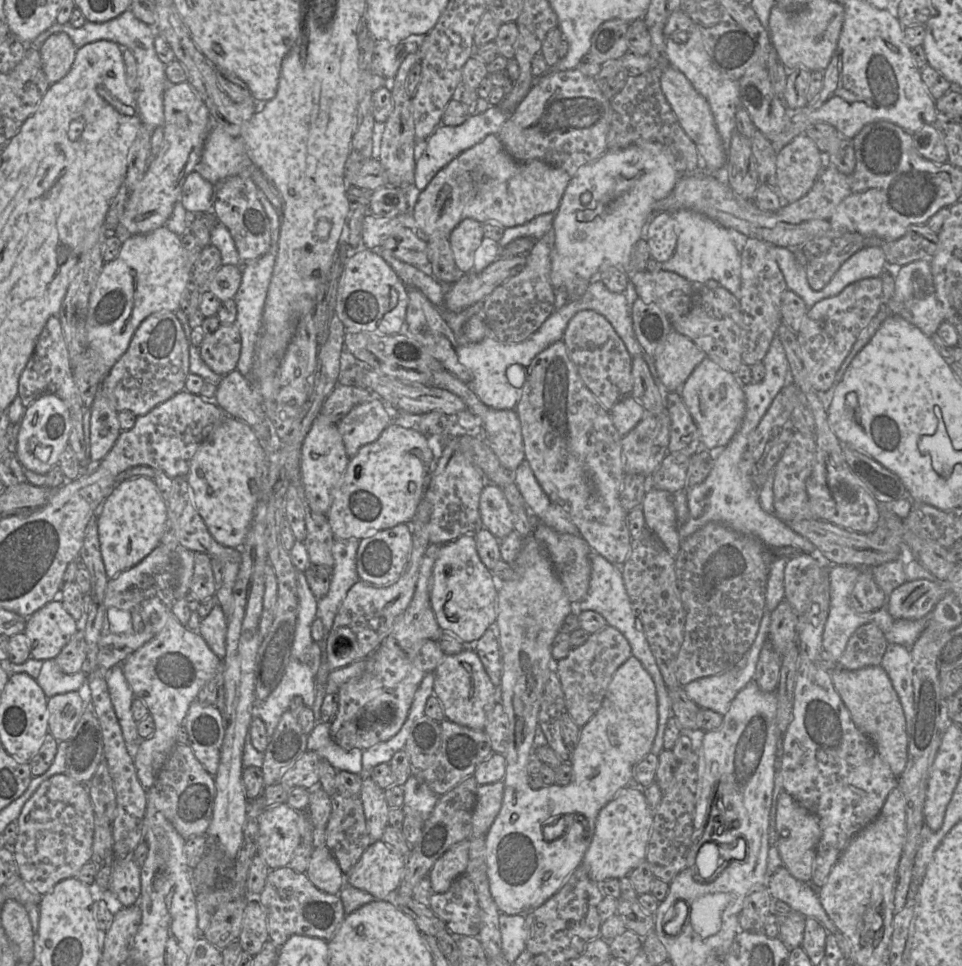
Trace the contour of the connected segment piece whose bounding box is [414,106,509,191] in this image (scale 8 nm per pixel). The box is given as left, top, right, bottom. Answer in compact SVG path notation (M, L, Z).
M490 106L482 113L475 113L457 126L439 125L426 139L417 141L414 148L415 171L414 184L424 190L436 173L463 151L481 142L489 134L498 134L509 114L502 111L499 106Z

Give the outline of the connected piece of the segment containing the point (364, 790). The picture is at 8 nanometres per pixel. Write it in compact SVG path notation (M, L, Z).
M365 775L359 797L370 839L372 842L379 841L388 825L390 810L385 800L384 790L379 788L368 775Z

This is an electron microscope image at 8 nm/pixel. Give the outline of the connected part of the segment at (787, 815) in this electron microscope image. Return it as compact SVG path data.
M781 791L776 807L775 847L778 850L783 866L797 880L810 883L815 860L816 847L821 836L819 819L787 792Z

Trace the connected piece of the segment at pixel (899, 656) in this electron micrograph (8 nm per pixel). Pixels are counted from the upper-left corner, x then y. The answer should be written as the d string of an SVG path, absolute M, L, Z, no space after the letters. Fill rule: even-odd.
M887 644L880 666L887 673L901 703L906 728L914 714L914 692L912 684L912 660L910 648L900 644Z

